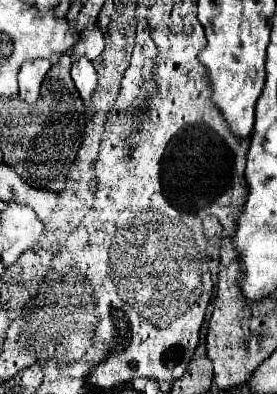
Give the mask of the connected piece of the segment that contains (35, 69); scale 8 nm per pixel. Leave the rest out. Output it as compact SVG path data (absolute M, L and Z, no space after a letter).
M38 58L38 60L32 60L32 62L26 62L22 68L20 68L20 74L18 74L18 84L20 84L20 98L26 100L26 102L36 102L38 100L38 94L40 94L40 84L46 76L46 72L50 70L50 60L44 60L44 58Z

